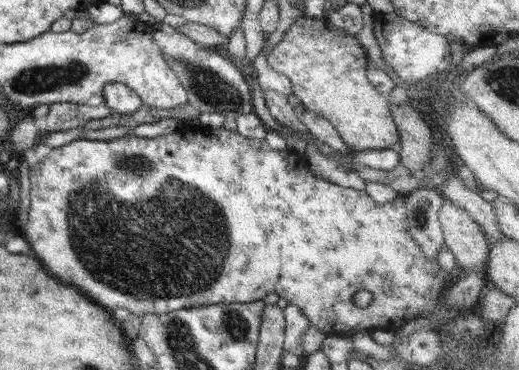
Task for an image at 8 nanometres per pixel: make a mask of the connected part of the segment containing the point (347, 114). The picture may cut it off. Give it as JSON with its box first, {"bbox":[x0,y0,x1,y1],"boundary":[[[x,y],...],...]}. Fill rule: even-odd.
{"bbox":[266,16,400,151],"boundary":[[[303,16],[295,20],[295,22],[293,22],[285,31],[285,36],[283,36],[283,39],[274,47],[269,49],[266,59],[271,70],[277,71],[280,75],[287,76],[287,78],[289,78],[291,84],[293,85],[292,94],[299,98],[300,106],[310,110],[311,112],[316,112],[323,118],[326,118],[336,128],[336,131],[348,144],[349,148],[351,148],[351,151],[391,149],[395,143],[399,143],[400,136],[397,125],[394,123],[392,114],[390,112],[389,99],[386,95],[379,92],[379,90],[374,86],[367,76],[369,60],[366,50],[354,35],[347,33],[347,31],[333,25],[333,23],[331,23],[327,17],[324,16],[322,19],[309,19],[307,16]]]}

